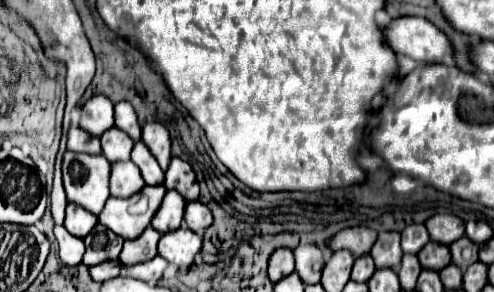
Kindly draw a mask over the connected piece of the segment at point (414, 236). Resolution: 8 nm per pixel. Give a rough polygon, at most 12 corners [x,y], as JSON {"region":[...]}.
{"region":[[410,224],[402,230],[402,250],[418,254],[428,244],[424,224]]}

